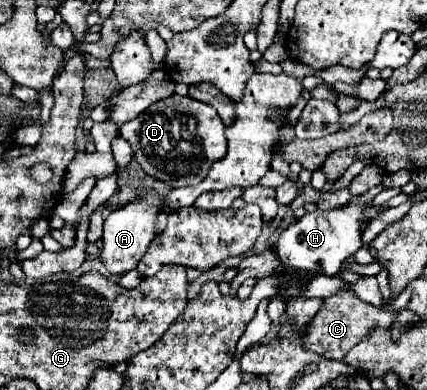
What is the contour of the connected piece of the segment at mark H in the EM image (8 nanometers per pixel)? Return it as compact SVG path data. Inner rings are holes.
M354 197L350 205L334 211L312 211L306 213L302 219L294 221L276 241L274 253L276 257L290 267L304 269L304 271L320 271L324 275L336 275L342 263L352 257L364 243L362 243L362 229L364 223L360 221L362 211L370 205L362 205L360 197Z

